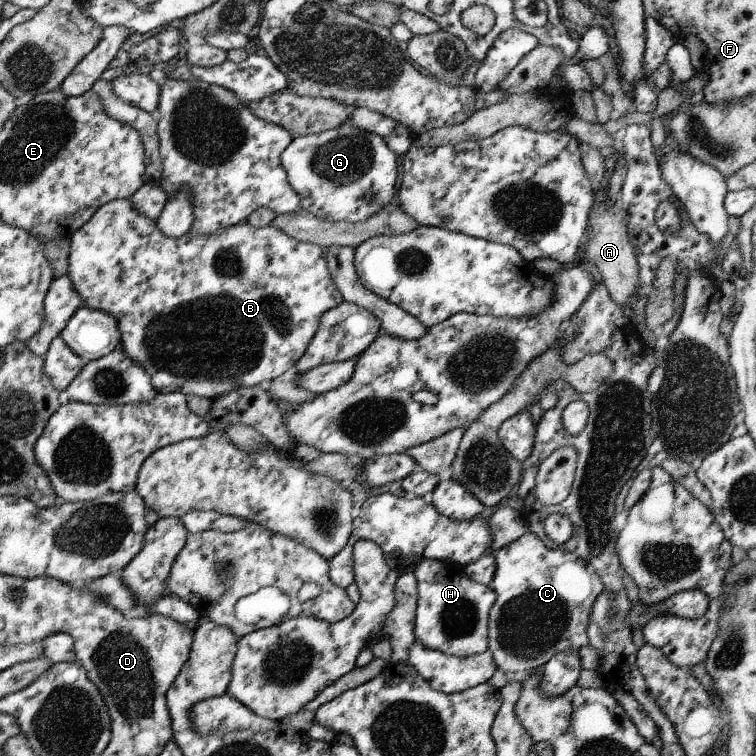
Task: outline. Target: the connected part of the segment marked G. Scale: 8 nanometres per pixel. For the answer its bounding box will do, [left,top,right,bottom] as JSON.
[282,122,400,223]

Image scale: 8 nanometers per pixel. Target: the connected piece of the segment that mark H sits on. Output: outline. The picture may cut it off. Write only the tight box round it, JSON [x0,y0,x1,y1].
[412,560,497,657]

